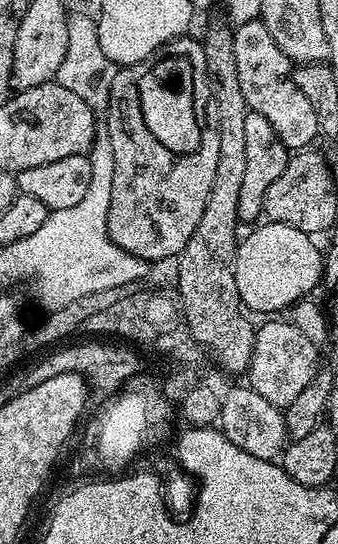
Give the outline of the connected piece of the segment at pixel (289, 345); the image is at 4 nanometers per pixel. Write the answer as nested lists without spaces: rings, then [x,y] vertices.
[[[274,317],[271,323],[259,326],[254,333],[254,348],[250,358],[250,370],[248,372],[248,386],[264,401],[284,409],[296,397],[300,397],[301,391],[307,387],[308,381],[318,374],[318,351],[315,340],[309,339],[302,330],[293,322],[285,323],[282,317]]]

